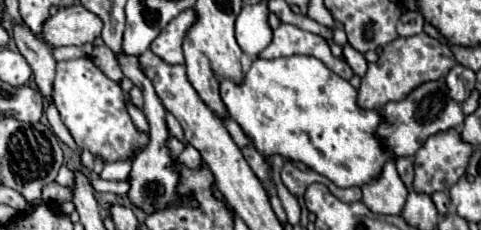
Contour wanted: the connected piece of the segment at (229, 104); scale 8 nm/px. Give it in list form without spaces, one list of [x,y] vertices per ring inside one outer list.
[[[288,56],[274,60],[256,58],[242,84],[236,84],[232,80],[220,82],[220,96],[230,116],[250,136],[260,154],[280,154],[286,160],[302,162],[318,174],[330,178],[340,188],[370,184],[378,180],[386,162],[396,160],[396,156],[388,152],[382,146],[382,140],[376,136],[376,128],[380,126],[380,122],[384,122],[384,116],[378,110],[358,108],[356,88],[348,80],[328,70],[314,56]]]

